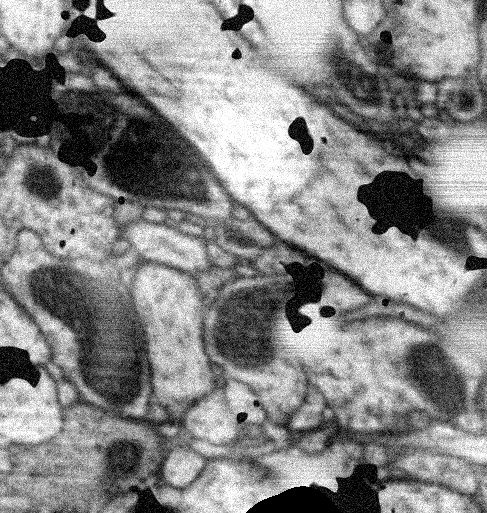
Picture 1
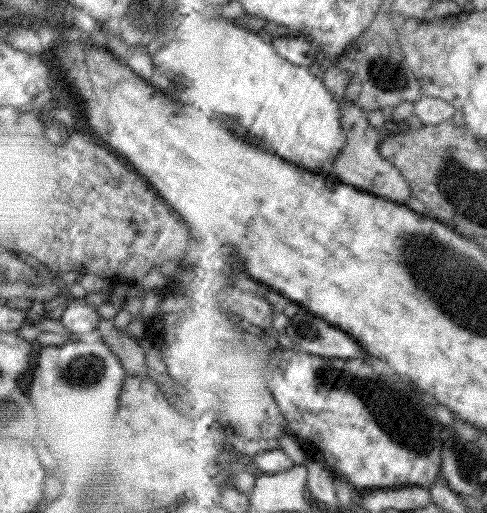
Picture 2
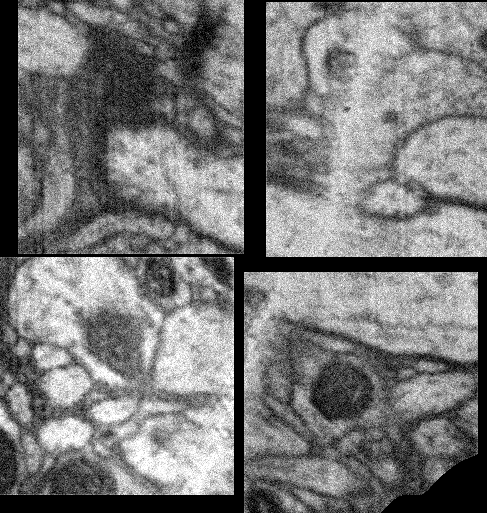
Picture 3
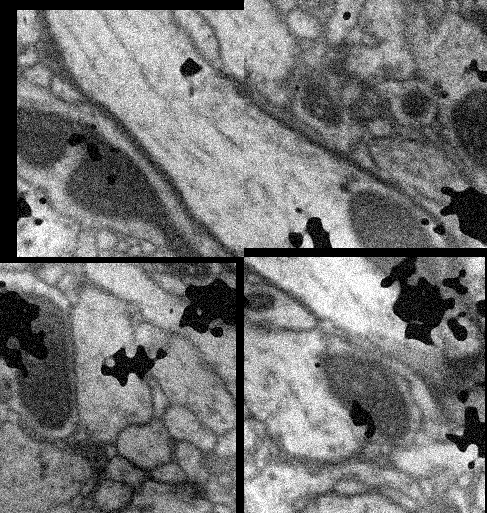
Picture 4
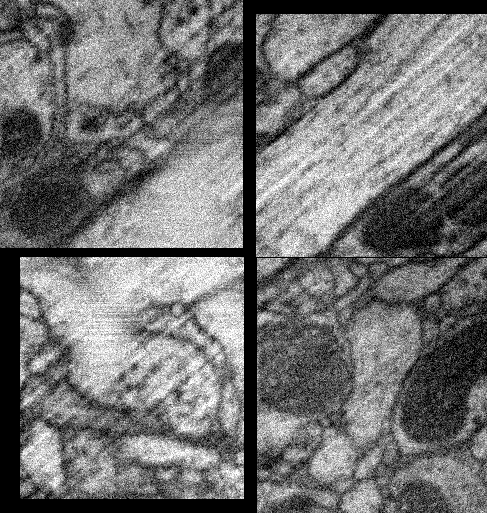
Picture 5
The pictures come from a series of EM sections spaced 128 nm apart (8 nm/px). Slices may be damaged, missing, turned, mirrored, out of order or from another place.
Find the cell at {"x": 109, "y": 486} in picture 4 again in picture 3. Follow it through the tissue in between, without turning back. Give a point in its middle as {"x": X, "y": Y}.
{"x": 67, "y": 431}

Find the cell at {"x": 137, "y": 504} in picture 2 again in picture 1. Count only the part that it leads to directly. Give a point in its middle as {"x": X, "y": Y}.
{"x": 168, "y": 301}

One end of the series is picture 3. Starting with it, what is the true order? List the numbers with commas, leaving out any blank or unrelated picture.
3, 5, 1, 4, 2

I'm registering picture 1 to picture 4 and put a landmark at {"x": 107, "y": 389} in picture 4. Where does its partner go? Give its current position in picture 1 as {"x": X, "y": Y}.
{"x": 176, "y": 370}

